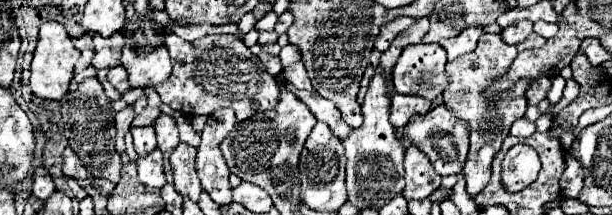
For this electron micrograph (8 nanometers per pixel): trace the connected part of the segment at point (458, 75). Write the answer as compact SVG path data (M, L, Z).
M483 33L475 51L447 63L447 75L449 75L451 83L449 83L447 91L443 93L443 105L457 119L463 119L469 125L471 145L469 145L467 161L463 165L463 175L467 181L467 193L471 197L475 197L487 185L487 181L491 177L491 161L497 153L497 147L501 147L503 139L509 135L511 123L515 119L523 117L525 109L527 109L525 91L529 89L529 85L533 81L517 81L515 85L511 85L511 89L507 89L507 93L503 93L503 97L495 97L495 101L487 101L487 97L483 97L483 89L487 89L487 85L491 85L491 81L495 81L507 73L513 59L517 57L517 53L519 53L519 49L515 45L507 45L505 41L501 41L501 35Z

